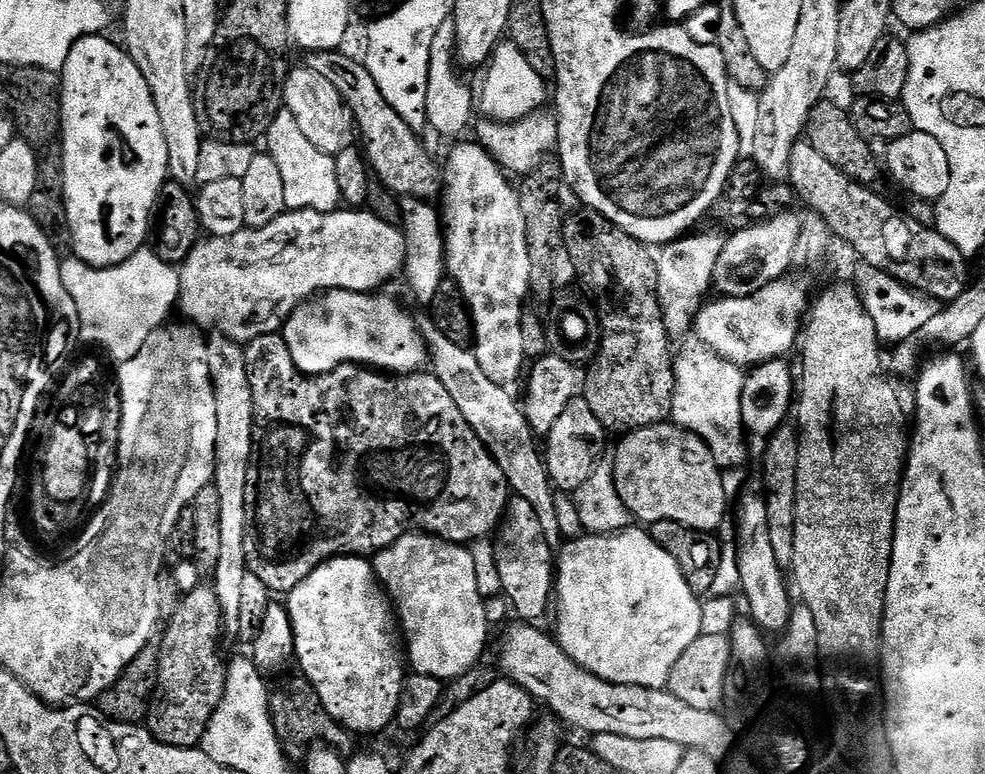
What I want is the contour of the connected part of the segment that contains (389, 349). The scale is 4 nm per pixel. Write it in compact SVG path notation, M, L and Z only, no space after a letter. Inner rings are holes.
M328 290L295 308L292 317L284 323L282 335L296 369L306 376L321 376L343 364L358 364L388 374L415 374L421 371L430 357L415 319L411 315L408 317L394 301L380 295L384 294Z

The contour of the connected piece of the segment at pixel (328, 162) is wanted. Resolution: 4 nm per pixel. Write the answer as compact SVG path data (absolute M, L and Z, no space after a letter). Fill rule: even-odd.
M281 110L268 127L267 155L274 158L279 173L282 174L282 190L286 198L286 209L318 210L319 212L335 212L341 207L342 201L338 190L338 174L333 157L327 156L318 146L307 140L306 134L298 127L294 114Z

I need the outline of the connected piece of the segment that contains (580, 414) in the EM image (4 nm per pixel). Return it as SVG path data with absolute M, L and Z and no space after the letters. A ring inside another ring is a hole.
M582 398L572 400L570 406L562 410L558 422L554 422L554 426L548 431L548 448L546 444L542 452L544 465L548 468L548 479L559 491L569 494L579 492L605 455L604 436L606 437L606 429L602 422L594 418L594 410L590 410L590 406Z

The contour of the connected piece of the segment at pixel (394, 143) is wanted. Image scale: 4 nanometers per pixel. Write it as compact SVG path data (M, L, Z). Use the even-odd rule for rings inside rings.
M344 50L334 52L308 52L306 58L306 66L314 74L322 74L322 78L326 78L326 82L331 82L335 90L341 94L348 110L352 113L355 127L357 128L359 137L362 136L362 150L365 159L368 162L371 171L379 180L379 183L385 188L390 189L398 196L411 196L413 199L434 200L441 195L443 189L442 170L437 164L431 160L428 153L425 152L417 134L412 130L411 126L404 120L405 116L399 109L390 106L386 98L381 94L377 82L370 74L370 70L359 59L356 60L352 56L347 56Z

